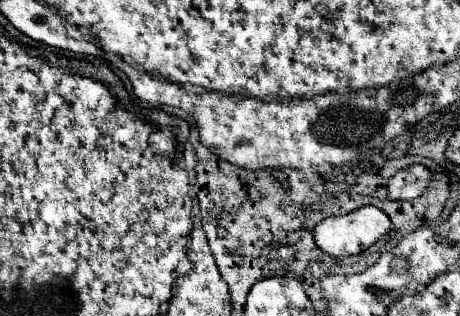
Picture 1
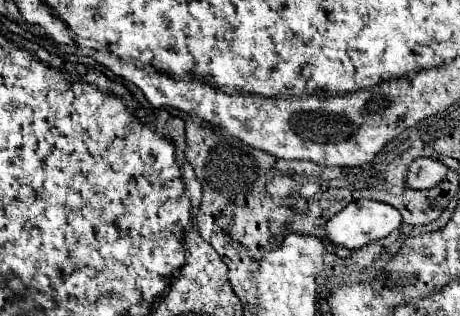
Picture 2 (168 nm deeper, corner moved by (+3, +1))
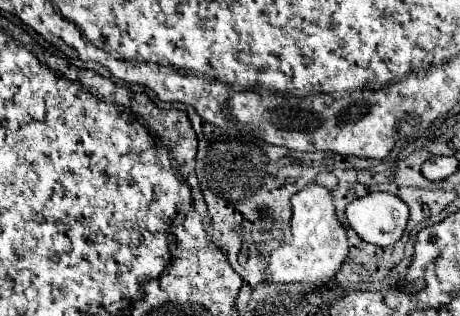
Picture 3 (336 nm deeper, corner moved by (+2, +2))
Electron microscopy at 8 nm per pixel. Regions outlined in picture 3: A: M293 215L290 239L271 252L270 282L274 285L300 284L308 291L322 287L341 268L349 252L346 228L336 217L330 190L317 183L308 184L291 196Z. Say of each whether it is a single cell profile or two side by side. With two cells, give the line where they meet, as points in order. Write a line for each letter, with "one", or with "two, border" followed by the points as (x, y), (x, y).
A: one

